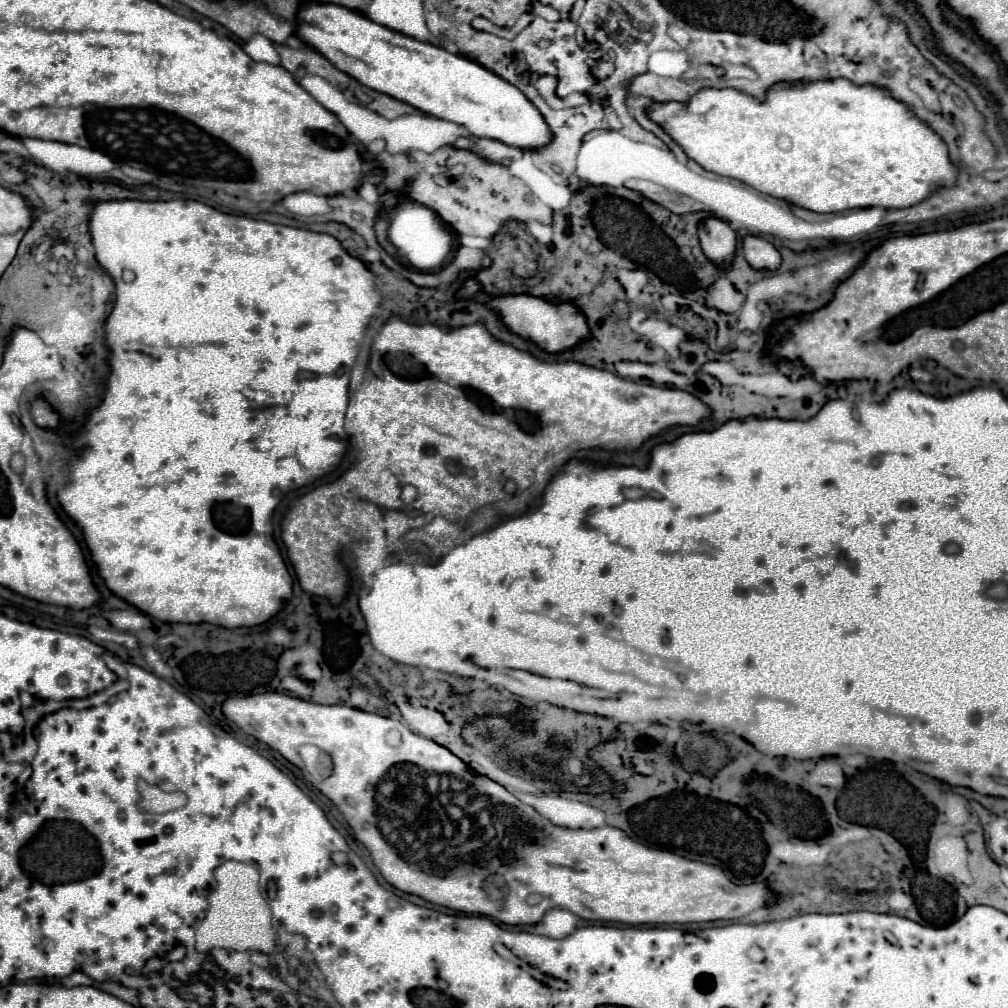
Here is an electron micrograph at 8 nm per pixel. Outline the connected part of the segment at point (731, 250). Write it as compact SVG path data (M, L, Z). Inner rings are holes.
M709 217L705 223L701 223L699 241L709 261L713 261L719 269L729 267L737 251L737 235L725 221Z

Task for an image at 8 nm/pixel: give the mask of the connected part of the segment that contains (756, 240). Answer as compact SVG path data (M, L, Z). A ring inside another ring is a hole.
M755 235L745 237L745 241L743 241L743 253L745 253L747 263L753 269L775 271L781 265L779 251L773 247L773 243L765 241L763 237L755 237Z

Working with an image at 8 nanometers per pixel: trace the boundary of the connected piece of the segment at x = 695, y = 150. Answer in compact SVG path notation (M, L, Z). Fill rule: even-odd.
M843 77L805 81L805 83L799 83L799 81L779 81L779 83L771 85L765 91L765 99L763 101L757 101L755 97L751 97L751 95L739 91L739 89L733 89L733 87L723 87L723 89L703 87L687 103L679 103L679 101L665 101L665 103L661 103L661 101L653 101L647 107L645 113L647 113L647 117L653 123L661 125L661 129L675 143L679 143L683 147L687 157L693 159L695 163L699 163L705 171L717 173L721 177L731 177L731 179L743 181L743 183L751 185L753 189L757 189L757 191L761 191L765 195L789 201L789 203L793 203L797 207L803 207L803 209L809 209L809 211L815 211L815 213L841 213L841 211L857 209L857 207L885 207L885 209L913 207L913 205L925 201L935 189L939 189L939 187L953 187L955 181L957 181L957 175L959 175L959 169L951 163L947 143L925 121L921 121L907 103L897 101L889 93L889 89L885 89L885 87L877 87L877 85L869 85L869 83L867 85L855 85L855 83L851 83L849 79L843 79ZM777 139L791 139L791 147L789 149L781 149L777 145Z

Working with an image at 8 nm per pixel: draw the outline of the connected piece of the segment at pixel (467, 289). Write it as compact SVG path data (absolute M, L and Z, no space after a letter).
M467 281L463 285L463 289L459 291L459 297L473 297L481 303L487 303L493 311L497 311L503 317L503 323L517 335L521 335L523 339L531 339L535 341L541 349L555 353L555 351L565 351L573 345L577 345L579 341L589 337L589 327L583 315L579 315L579 311L575 311L575 307L571 307L571 303L561 303L561 305L553 305L547 303L545 299L539 297L531 297L531 295L509 295L509 297L497 297L491 299L489 295L485 295L479 289L477 281Z

